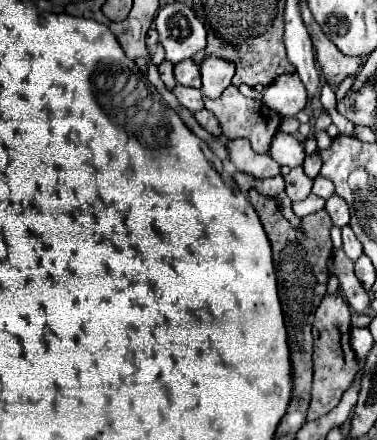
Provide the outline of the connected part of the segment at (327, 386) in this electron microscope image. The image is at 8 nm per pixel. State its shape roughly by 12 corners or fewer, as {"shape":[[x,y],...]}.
{"shape":[[324,294],[314,318],[314,384],[306,420],[340,402],[358,362],[350,308]]}

